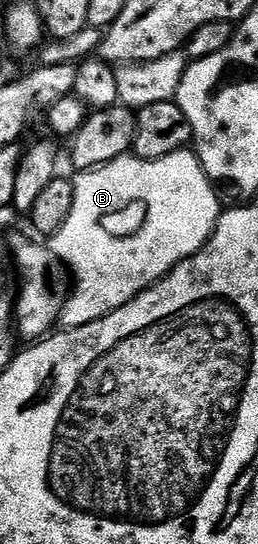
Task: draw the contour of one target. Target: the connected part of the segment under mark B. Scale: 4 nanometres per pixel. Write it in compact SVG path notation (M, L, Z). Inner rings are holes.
M189 148L176 151L172 155L164 155L155 161L146 161L142 157L127 155L117 157L115 161L110 161L107 165L99 165L96 169L87 169L79 172L73 178L74 198L72 199L72 211L68 215L65 223L58 228L57 233L49 238L48 248L59 262L62 261L70 268L70 273L74 276L74 290L62 302L62 312L60 321L66 329L75 329L76 327L84 327L88 323L92 323L101 317L107 317L112 311L116 311L131 301L136 295L143 293L150 285L154 285L160 278L171 273L179 263L189 257L195 257L200 250L209 241L210 236L214 234L214 228L220 216L220 208L218 209L218 193L209 177L202 170L202 165L198 162L197 153Z

